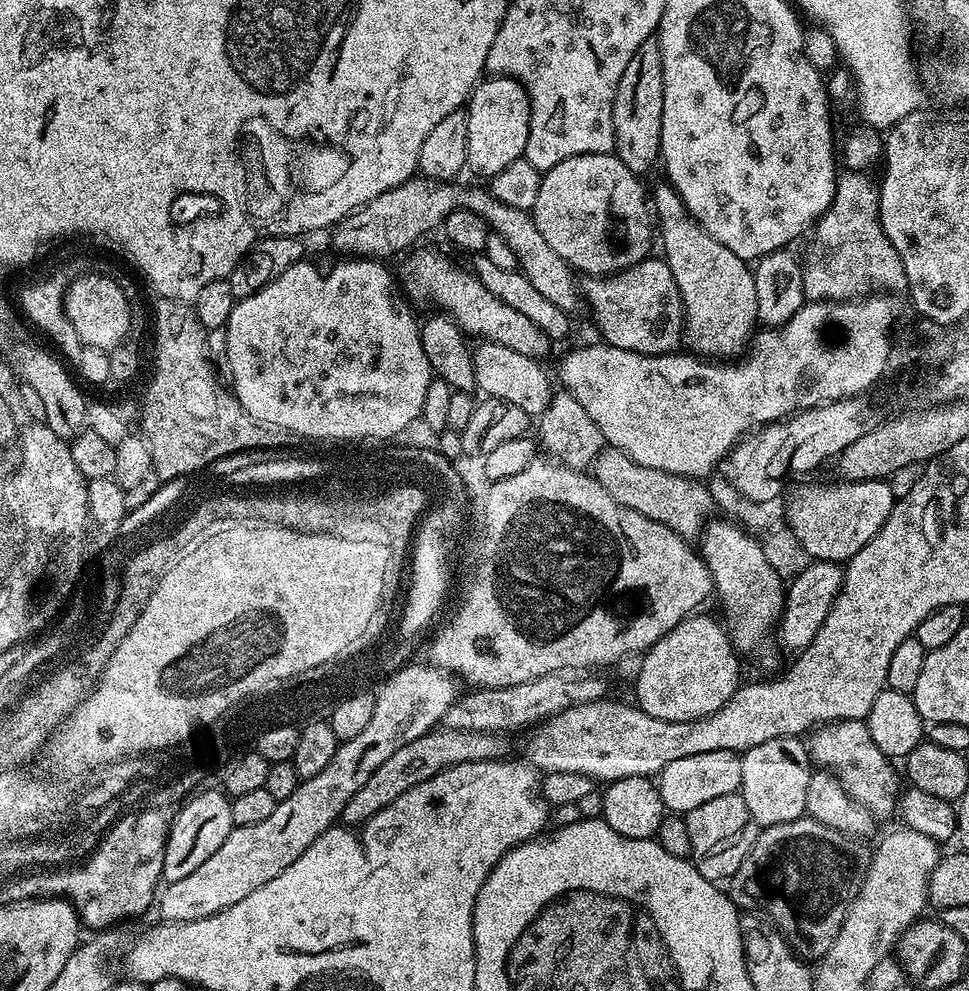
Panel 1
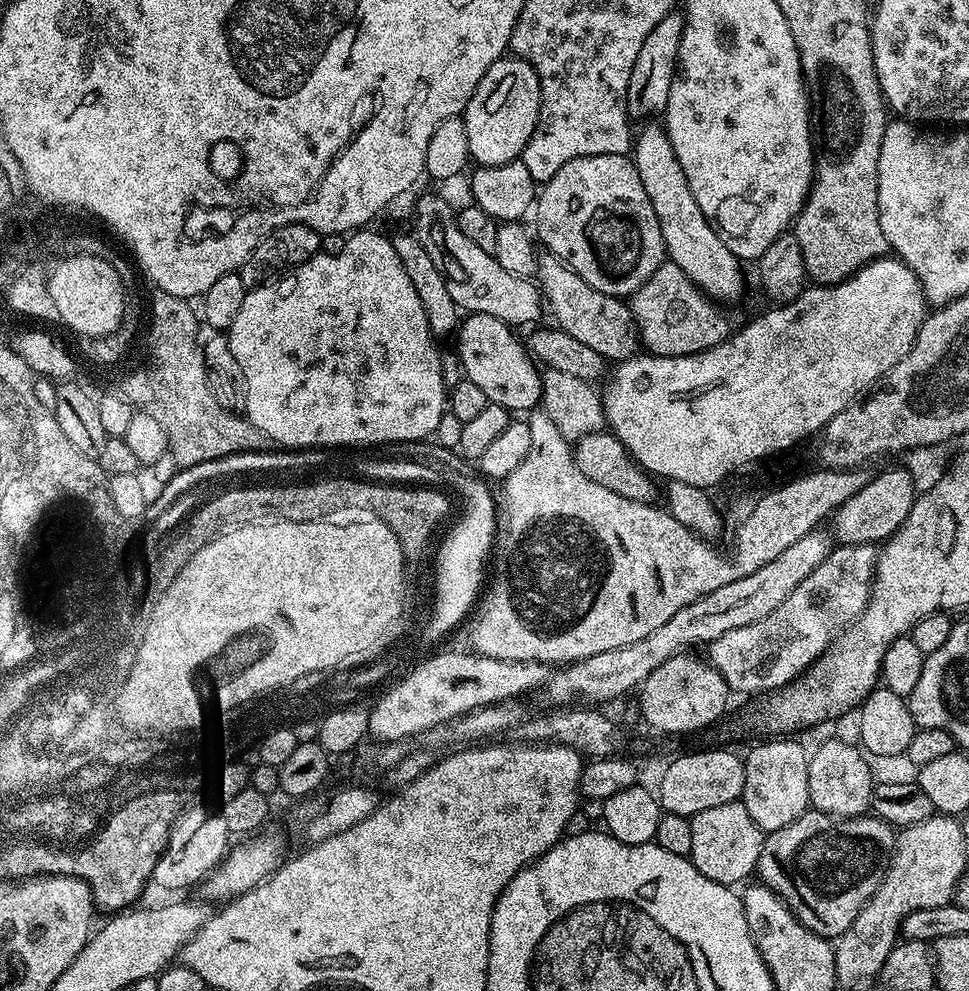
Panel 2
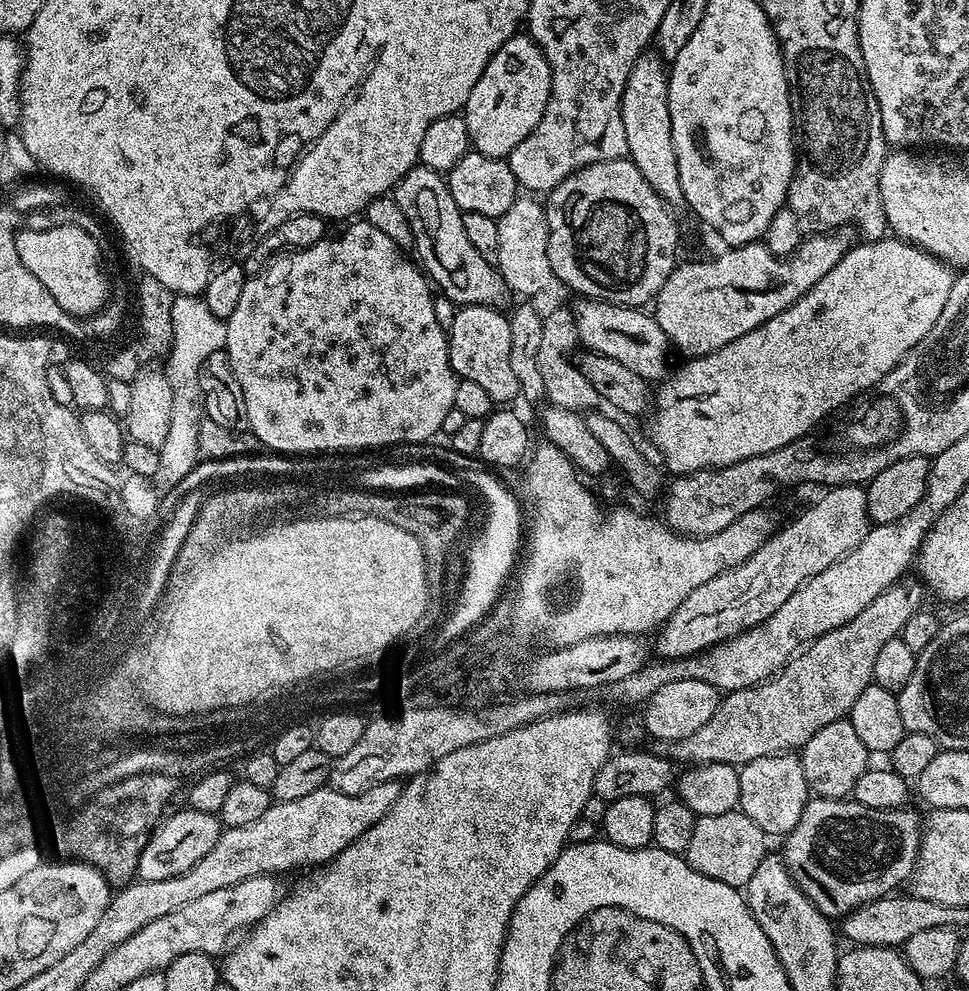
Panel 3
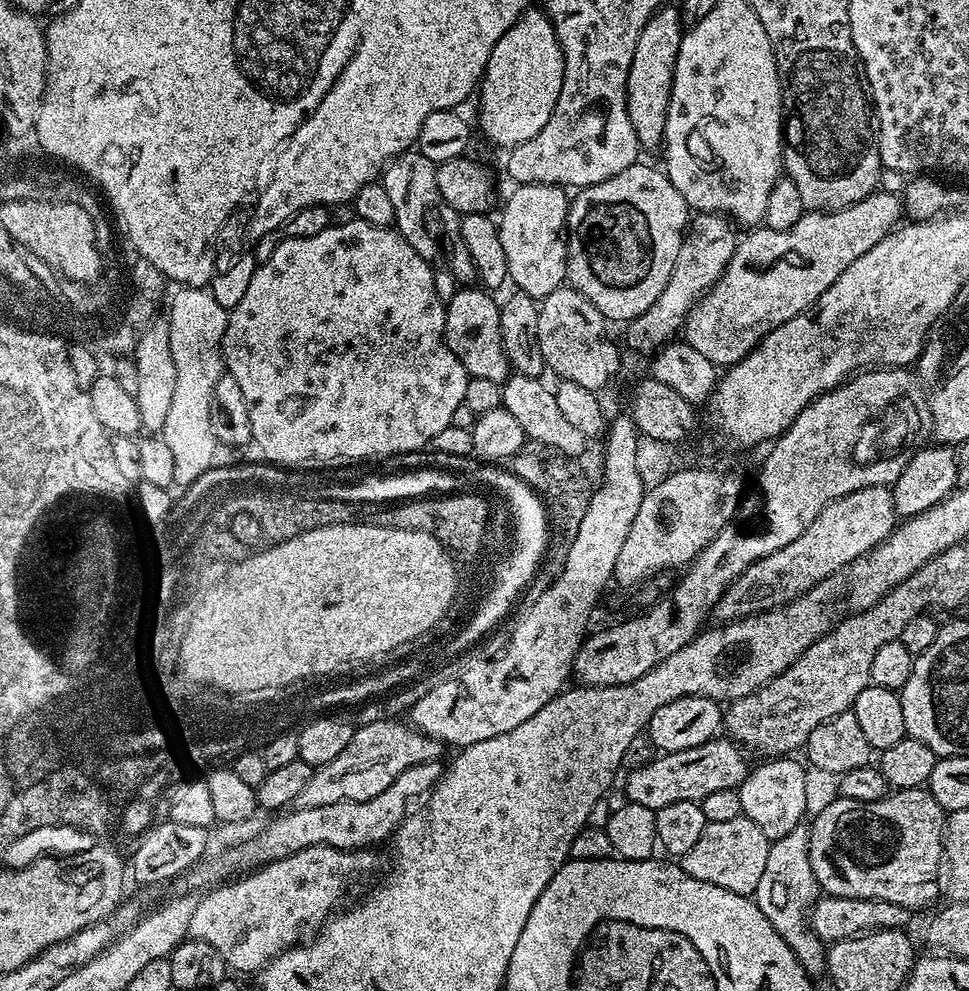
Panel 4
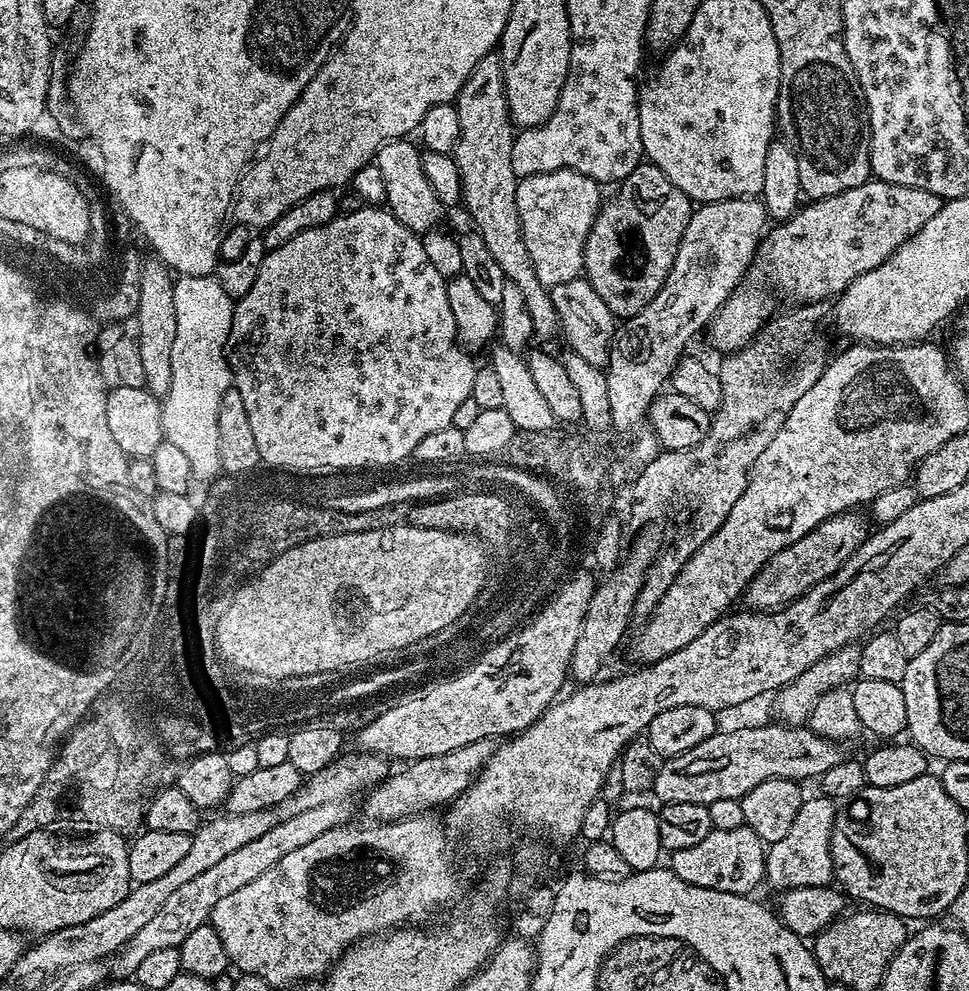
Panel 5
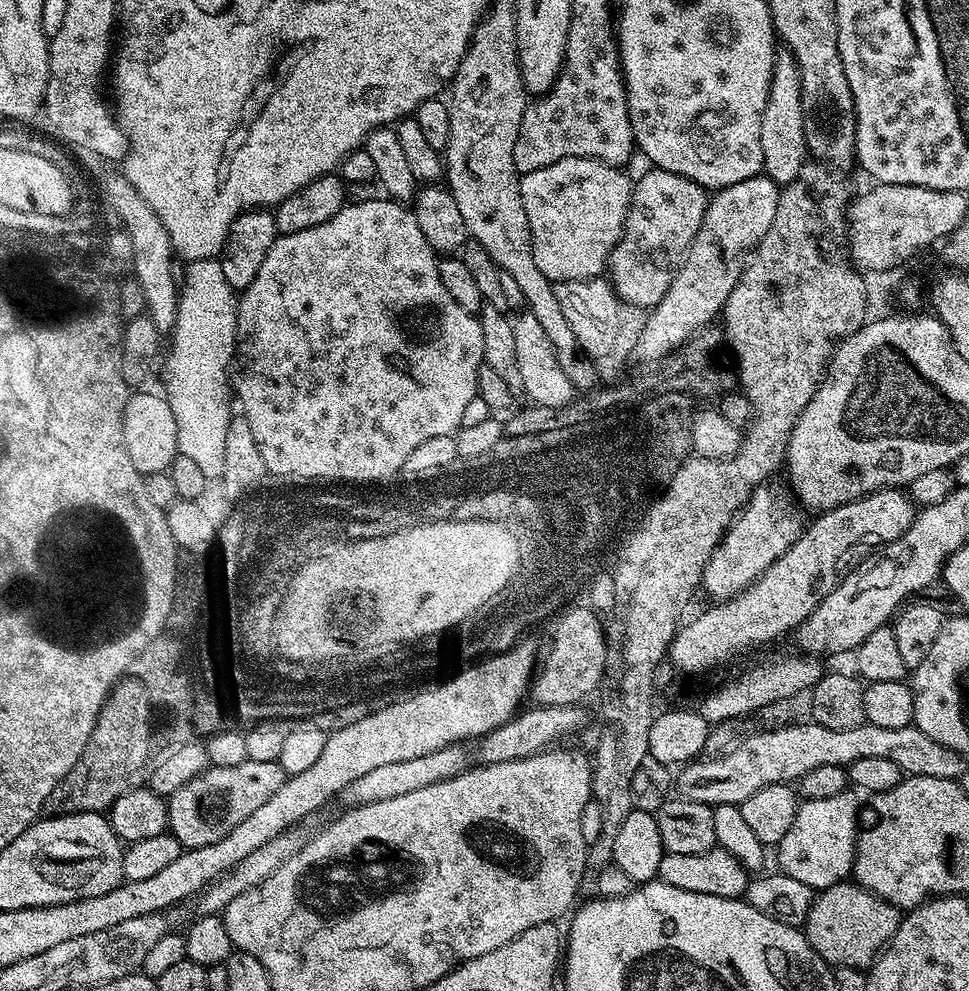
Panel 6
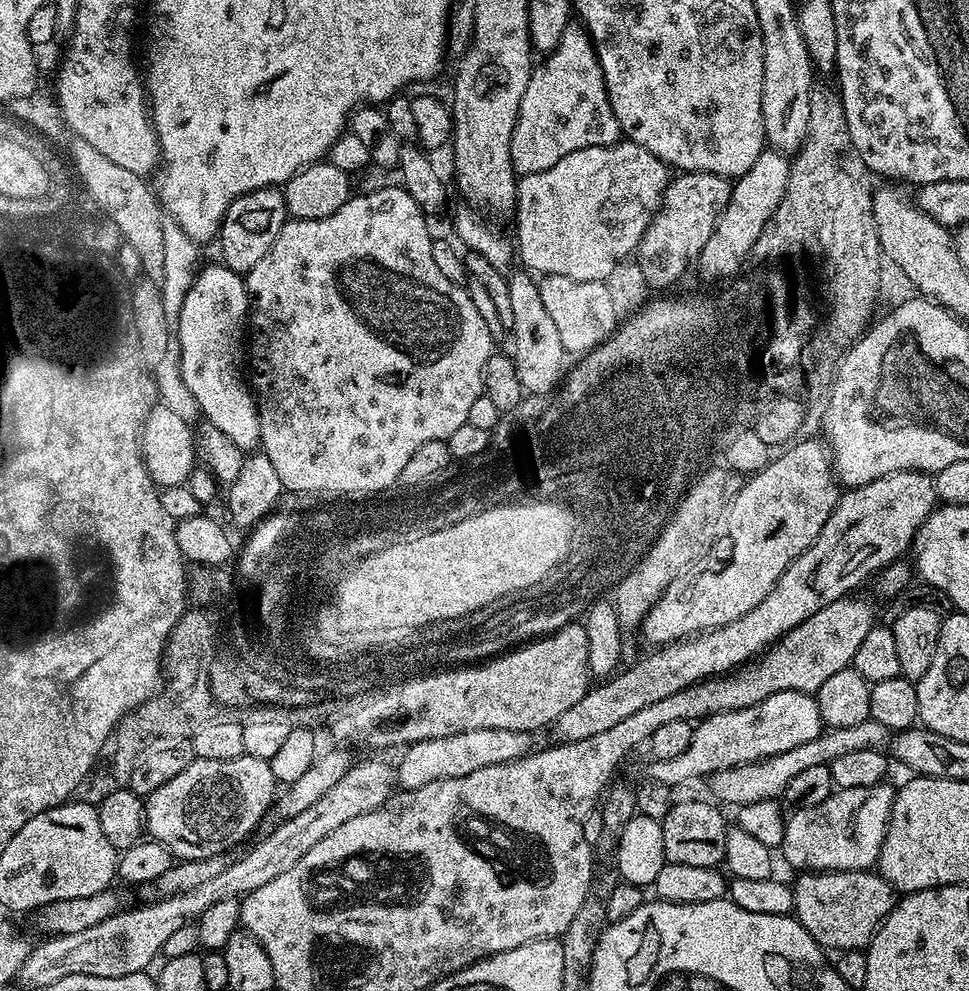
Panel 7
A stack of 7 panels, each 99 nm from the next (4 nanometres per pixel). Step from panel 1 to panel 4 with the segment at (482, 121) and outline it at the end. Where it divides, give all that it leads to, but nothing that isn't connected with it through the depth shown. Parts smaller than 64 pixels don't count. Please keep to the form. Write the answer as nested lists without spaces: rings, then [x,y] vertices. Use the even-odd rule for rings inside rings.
[[[529,6],[521,16],[498,38],[498,46],[494,46],[494,54],[490,54],[490,62],[484,71],[484,78],[478,85],[480,96],[480,128],[484,136],[492,144],[503,150],[517,148],[522,142],[530,142],[546,122],[550,122],[550,114],[554,114],[554,106],[558,102],[558,94],[562,94],[562,78],[564,77],[564,59],[560,43],[556,37],[550,18],[540,6]]]

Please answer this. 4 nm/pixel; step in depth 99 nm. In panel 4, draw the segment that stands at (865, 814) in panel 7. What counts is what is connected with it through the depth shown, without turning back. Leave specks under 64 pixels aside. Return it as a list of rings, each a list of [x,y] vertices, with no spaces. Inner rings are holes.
[[[797,826],[786,834],[786,838],[771,841],[766,854],[766,870],[762,870],[762,878],[754,893],[758,910],[766,914],[766,922],[782,934],[782,942],[794,950],[794,958],[809,974],[823,973],[826,968],[826,945],[814,934],[808,925],[808,914],[813,901],[818,898],[818,885],[814,872],[810,870],[808,857],[808,828]]]

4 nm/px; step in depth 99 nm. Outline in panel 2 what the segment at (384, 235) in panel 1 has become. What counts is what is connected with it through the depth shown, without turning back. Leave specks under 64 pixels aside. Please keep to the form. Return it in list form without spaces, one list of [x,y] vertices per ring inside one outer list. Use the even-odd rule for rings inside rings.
[[[544,250],[536,258],[536,275],[538,287],[542,293],[543,303],[552,311],[555,327],[559,331],[578,338],[578,342],[590,346],[590,350],[598,350],[605,361],[619,362],[628,360],[640,348],[639,332],[631,307],[621,297],[602,294],[602,290],[594,290],[590,282],[578,278],[574,270],[570,270],[557,256]]]

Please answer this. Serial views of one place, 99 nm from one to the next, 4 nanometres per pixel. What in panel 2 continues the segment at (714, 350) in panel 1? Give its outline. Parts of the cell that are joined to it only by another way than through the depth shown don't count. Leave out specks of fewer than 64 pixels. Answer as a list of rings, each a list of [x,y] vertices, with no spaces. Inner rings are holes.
[[[648,122],[635,133],[630,159],[636,165],[638,178],[642,178],[642,187],[654,214],[658,214],[658,226],[662,230],[662,242],[667,259],[672,260],[690,282],[700,287],[704,295],[714,301],[736,300],[744,292],[744,272],[742,262],[726,246],[723,236],[716,231],[715,224],[702,214],[694,194],[690,194],[690,182],[682,174],[682,162],[674,154],[667,131],[656,122]]]

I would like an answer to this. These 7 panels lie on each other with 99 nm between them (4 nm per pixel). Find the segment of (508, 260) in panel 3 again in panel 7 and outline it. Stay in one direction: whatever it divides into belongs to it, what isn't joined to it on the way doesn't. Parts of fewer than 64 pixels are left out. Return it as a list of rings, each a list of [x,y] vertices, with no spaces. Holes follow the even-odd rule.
[[[627,138],[621,139],[610,146],[590,146],[586,150],[574,150],[574,154],[566,154],[566,158],[558,158],[558,162],[554,162],[554,166],[550,166],[550,170],[542,170],[538,174],[519,177],[516,185],[516,210],[514,213],[514,221],[516,220],[514,247],[518,253],[519,263],[524,263],[521,265],[525,269],[531,270],[536,274],[543,274],[544,276],[561,276],[562,278],[574,278],[575,280],[607,281],[609,279],[608,275],[611,272],[613,275],[619,269],[625,253],[635,253],[636,249],[640,247],[642,234],[646,234],[650,222],[655,218],[656,211],[660,208],[664,192],[668,189],[669,179],[670,169],[667,164],[664,164],[654,154],[650,154],[650,150],[638,146],[633,140]]]

